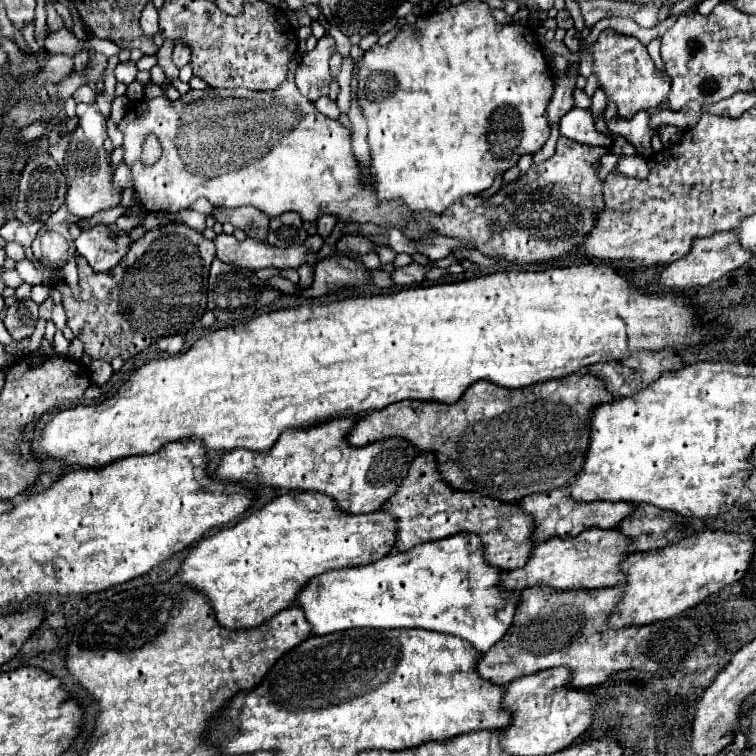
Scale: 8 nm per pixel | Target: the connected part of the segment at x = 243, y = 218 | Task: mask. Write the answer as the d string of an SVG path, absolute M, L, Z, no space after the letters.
M238 207L238 209L214 209L212 213L218 223L232 223L236 229L246 231L248 237L266 239L270 219L256 207Z

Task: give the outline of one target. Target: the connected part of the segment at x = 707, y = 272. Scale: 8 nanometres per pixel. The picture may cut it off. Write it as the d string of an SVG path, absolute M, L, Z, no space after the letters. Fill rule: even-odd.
M734 231L714 233L714 235L706 237L706 239L696 239L692 243L690 255L686 255L684 259L664 267L662 273L660 273L660 285L670 287L670 289L684 289L684 287L694 287L694 285L710 285L712 281L724 277L728 271L734 271L734 269L742 267L750 257L752 257L752 253L742 249L740 239L738 239L738 235Z

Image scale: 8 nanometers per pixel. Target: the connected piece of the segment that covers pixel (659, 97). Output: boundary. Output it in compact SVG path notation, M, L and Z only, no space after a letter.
M608 29L600 33L592 49L594 49L594 75L598 77L606 95L616 101L620 117L630 119L638 111L648 111L658 107L668 97L670 77L654 65L646 47L636 37L620 35Z

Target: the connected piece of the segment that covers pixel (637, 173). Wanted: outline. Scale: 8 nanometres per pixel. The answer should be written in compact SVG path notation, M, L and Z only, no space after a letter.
M620 157L614 173L622 173L622 175L628 175L628 177L646 177L648 165L642 157Z

